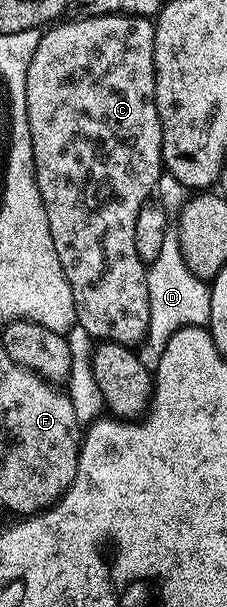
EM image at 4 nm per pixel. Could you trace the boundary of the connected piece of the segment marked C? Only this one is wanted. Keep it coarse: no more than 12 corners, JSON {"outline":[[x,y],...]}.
{"outline":[[155,25],[40,35],[25,106],[75,319],[149,330]]}

